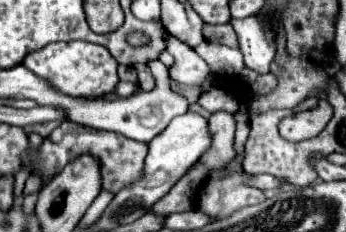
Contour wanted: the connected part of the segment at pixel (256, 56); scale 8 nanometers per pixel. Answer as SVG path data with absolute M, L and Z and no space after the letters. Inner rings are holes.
M244 18L244 20L230 20L230 24L238 34L240 52L244 54L244 64L258 74L268 74L276 48L266 38L260 22L256 22L256 18Z

